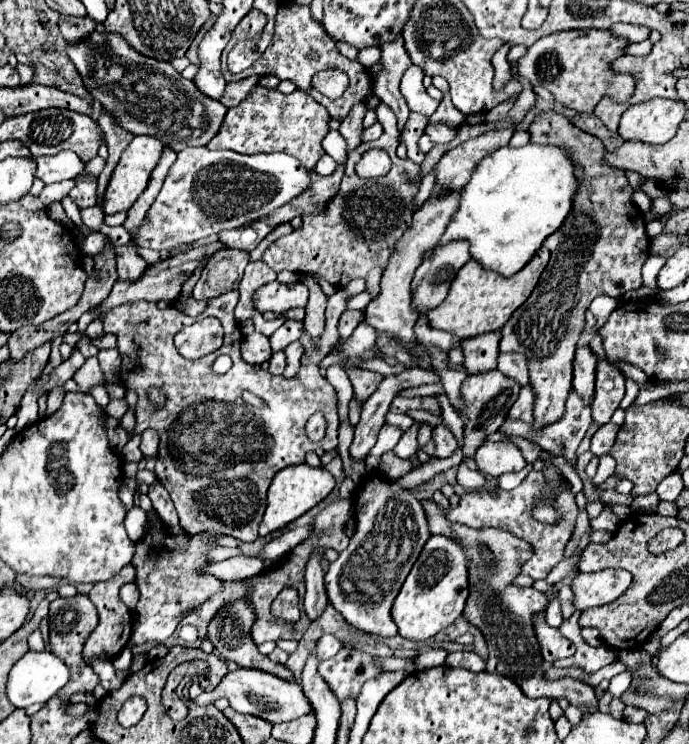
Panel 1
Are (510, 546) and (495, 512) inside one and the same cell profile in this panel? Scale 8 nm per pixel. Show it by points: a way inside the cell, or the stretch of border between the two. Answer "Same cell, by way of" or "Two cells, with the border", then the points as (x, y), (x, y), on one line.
Two cells, with the border (457, 523), (478, 530), (486, 528), (504, 529), (510, 534), (528, 541), (533, 546), (534, 555), (522, 566), (521, 577)

